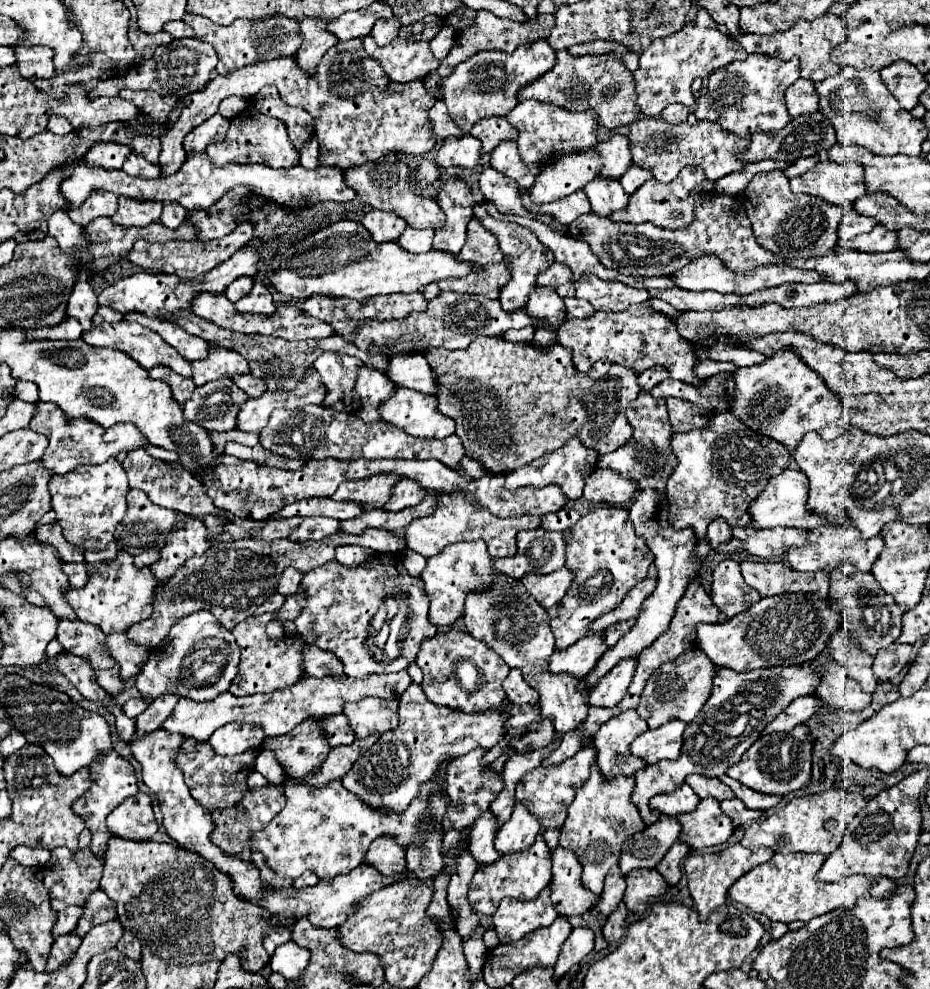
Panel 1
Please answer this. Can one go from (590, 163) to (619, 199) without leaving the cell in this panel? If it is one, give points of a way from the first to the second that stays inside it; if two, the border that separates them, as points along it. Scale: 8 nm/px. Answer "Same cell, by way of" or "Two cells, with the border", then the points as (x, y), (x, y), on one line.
Two cells, with the border (582, 190), (583, 186), (587, 182), (590, 182), (590, 179), (593, 179), (595, 177), (595, 174), (611, 177), (614, 179), (619, 179)

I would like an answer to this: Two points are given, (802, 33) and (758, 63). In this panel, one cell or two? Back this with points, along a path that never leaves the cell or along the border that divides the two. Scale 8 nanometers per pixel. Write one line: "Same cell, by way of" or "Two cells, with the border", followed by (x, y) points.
Two cells, with the border (748, 54), (768, 54), (769, 56), (774, 56), (775, 58), (784, 61), (790, 60), (792, 57), (797, 57), (798, 61), (800, 61), (800, 77)

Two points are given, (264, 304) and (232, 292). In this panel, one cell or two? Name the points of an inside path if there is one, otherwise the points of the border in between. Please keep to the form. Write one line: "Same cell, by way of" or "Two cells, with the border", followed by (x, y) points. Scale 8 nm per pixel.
Two cells, with the border (235, 303), (249, 294), (253, 289), (254, 282)

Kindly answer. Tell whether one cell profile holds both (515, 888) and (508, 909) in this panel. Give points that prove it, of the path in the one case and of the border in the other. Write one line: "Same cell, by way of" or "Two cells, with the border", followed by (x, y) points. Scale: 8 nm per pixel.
Two cells, with the border (492, 917), (503, 898), (522, 901), (534, 900), (550, 885)

